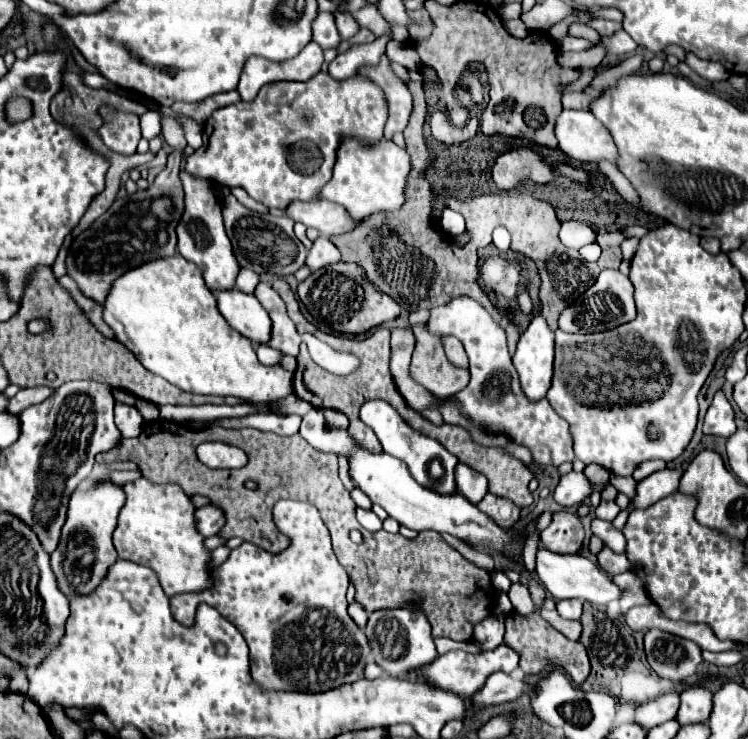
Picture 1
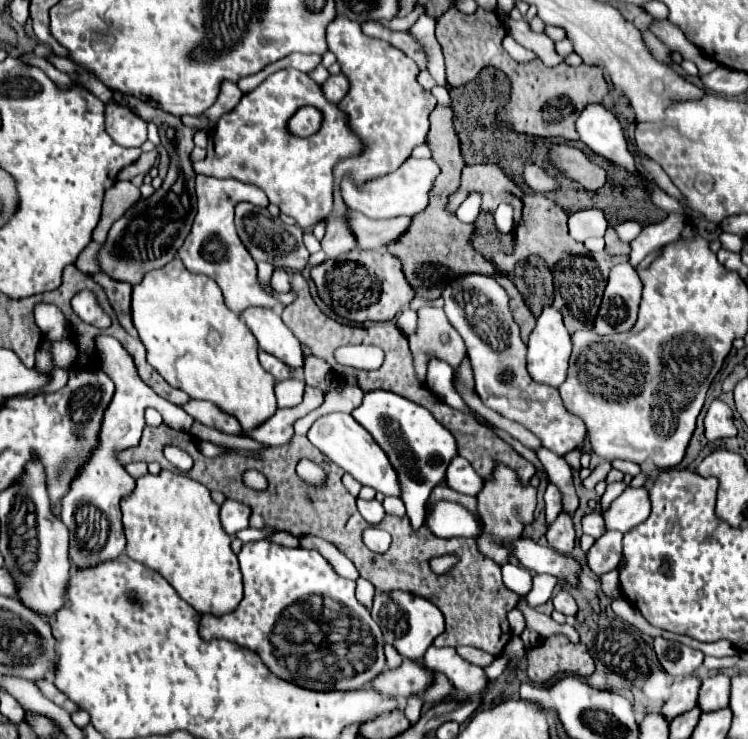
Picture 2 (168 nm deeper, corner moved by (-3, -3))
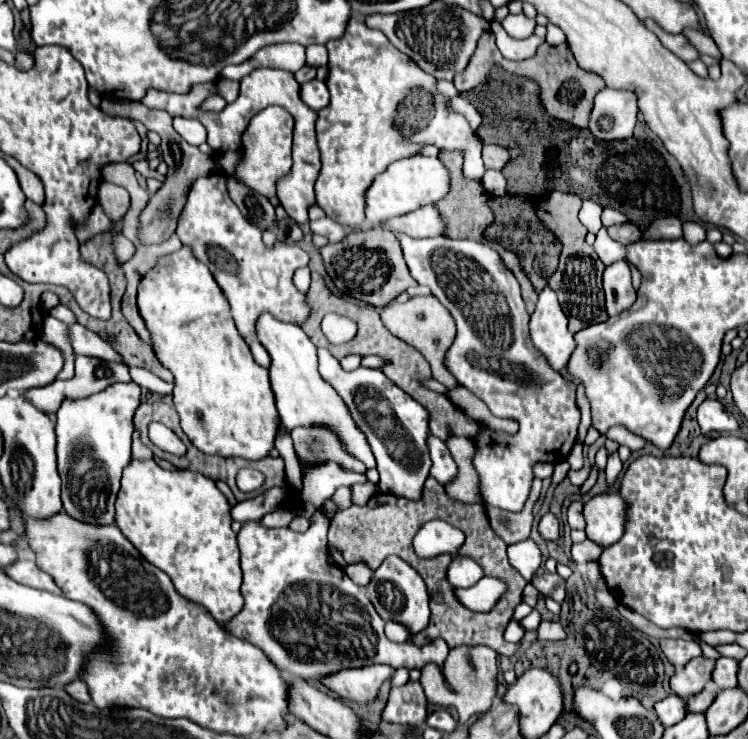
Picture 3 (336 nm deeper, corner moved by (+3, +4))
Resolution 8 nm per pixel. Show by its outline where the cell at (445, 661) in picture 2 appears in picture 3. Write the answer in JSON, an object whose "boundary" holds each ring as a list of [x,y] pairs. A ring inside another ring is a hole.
{"boundary":[[[316,510],[310,520],[310,528],[302,534],[290,528],[264,528],[258,522],[248,522],[242,526],[242,530],[238,532],[238,548],[240,566],[244,572],[244,608],[230,622],[222,624],[222,628],[228,634],[234,634],[236,638],[248,640],[250,644],[258,646],[272,660],[272,664],[276,664],[276,668],[280,668],[288,676],[304,680],[320,680],[340,670],[362,668],[370,664],[388,664],[392,668],[408,670],[420,670],[428,662],[442,664],[448,656],[448,644],[440,638],[432,640],[426,646],[416,646],[410,640],[396,644],[384,636],[384,622],[372,608],[366,588],[348,580],[342,568],[330,566],[328,562],[324,566],[324,548],[328,544],[328,520],[324,520],[324,514],[320,510]]]}

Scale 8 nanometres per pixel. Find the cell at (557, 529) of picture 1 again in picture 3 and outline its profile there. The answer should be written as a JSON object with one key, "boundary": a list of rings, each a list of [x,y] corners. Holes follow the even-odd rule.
{"boundary":[[[546,512],[538,524],[538,532],[544,540],[558,540],[560,538],[560,522],[552,512]]]}

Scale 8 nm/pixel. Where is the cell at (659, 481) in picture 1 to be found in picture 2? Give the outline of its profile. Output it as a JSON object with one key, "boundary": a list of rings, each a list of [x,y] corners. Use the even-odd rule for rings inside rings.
{"boundary":[[[626,489],[612,505],[602,513],[608,531],[632,531],[650,515],[648,489]]]}

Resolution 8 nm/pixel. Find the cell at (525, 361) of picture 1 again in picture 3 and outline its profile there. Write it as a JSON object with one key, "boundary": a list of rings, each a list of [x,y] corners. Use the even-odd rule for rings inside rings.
{"boundary":[[[548,286],[540,292],[536,310],[530,316],[530,340],[556,372],[568,364],[570,354],[576,348],[574,338],[568,332],[568,320],[556,294]]]}

